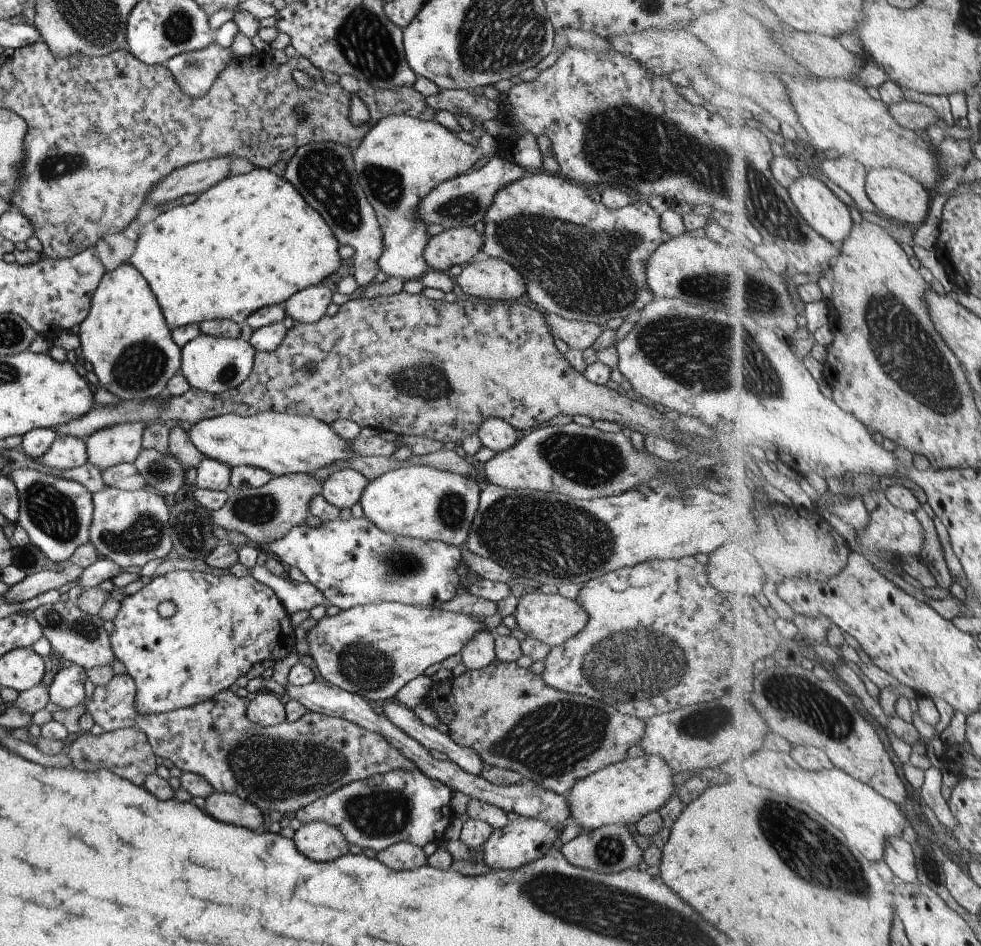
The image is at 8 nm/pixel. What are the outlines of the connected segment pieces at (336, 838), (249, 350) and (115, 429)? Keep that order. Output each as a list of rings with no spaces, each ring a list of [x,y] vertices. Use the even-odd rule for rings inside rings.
[[[313,821],[301,825],[294,834],[295,848],[311,860],[327,862],[348,852],[349,845],[342,832],[326,822]]]
[[[200,332],[180,349],[179,372],[194,389],[219,395],[238,387],[249,376],[255,353],[256,350],[239,337],[214,337]]]
[[[131,421],[97,429],[84,438],[87,462],[99,470],[119,463],[132,463],[141,450],[145,422]]]

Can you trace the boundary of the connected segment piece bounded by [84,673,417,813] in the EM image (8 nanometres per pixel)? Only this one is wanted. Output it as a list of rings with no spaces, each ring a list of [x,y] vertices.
[[[127,673],[114,674],[103,686],[94,686],[91,698],[84,699],[84,709],[105,733],[129,729],[131,726],[144,732],[154,756],[171,760],[182,773],[202,776],[212,786],[213,792],[233,793],[252,802],[261,812],[296,811],[336,788],[369,778],[373,774],[385,775],[386,772],[397,769],[417,771],[415,764],[397,752],[379,733],[365,730],[339,717],[306,711],[294,721],[285,720],[270,727],[257,726],[246,717],[249,700],[236,696],[230,688],[219,691],[193,706],[155,714],[138,713],[135,708],[135,696],[135,681]]]

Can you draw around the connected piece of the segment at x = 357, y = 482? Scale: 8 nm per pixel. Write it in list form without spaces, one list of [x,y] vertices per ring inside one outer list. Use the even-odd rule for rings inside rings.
[[[342,469],[331,473],[322,482],[321,496],[331,506],[341,510],[357,504],[368,480],[353,469]]]

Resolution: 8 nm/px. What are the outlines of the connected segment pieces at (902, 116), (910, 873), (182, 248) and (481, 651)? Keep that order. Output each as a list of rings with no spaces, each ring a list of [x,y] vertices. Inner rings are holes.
[[[903,101],[899,104],[890,106],[893,116],[908,126],[911,130],[929,130],[930,126],[939,122],[939,112],[931,108],[931,106],[915,103],[911,101]]]
[[[901,835],[889,837],[886,840],[884,860],[896,876],[897,881],[903,883],[917,882],[914,848]]]
[[[255,165],[252,170],[245,174],[229,174],[211,188],[200,193],[193,202],[185,206],[175,206],[167,211],[149,216],[149,222],[143,224],[138,233],[136,247],[133,249],[133,254],[128,258],[127,263],[134,266],[147,281],[147,286],[156,298],[161,314],[170,329],[211,319],[232,320],[241,326],[249,314],[255,312],[255,310],[280,305],[297,291],[318,285],[323,278],[333,274],[339,268],[340,258],[337,253],[339,244],[340,242],[332,233],[330,226],[312,206],[305,202],[298,190],[295,190],[283,177],[277,177],[268,169]]]
[[[481,629],[461,647],[460,662],[465,669],[480,669],[487,666],[494,658],[494,633]]]

